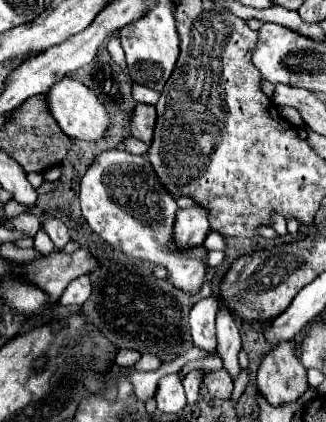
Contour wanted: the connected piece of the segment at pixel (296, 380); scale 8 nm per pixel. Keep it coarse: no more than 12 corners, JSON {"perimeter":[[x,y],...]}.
{"perimeter":[[280,340],[258,368],[258,390],[274,406],[308,390],[294,340]]}

